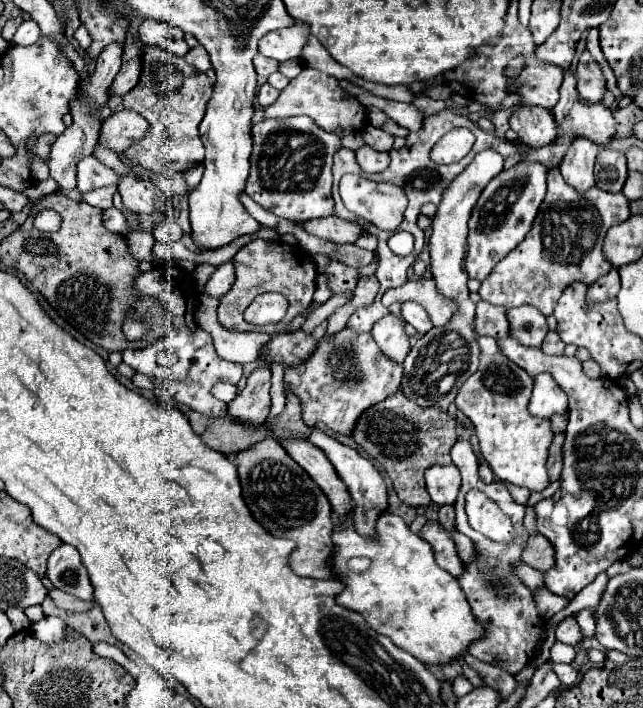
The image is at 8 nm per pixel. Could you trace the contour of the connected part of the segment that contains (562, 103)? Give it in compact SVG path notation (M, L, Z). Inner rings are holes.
M564 73L564 83L560 87L560 101L552 109L560 131L586 135L598 145L608 145L616 137L616 121L612 111L602 102L588 105L578 99L574 87L576 75Z

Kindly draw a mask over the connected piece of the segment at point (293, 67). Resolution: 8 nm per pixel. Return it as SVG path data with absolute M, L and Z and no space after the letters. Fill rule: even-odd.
M284 61L284 63L280 63L280 69L278 69L282 75L286 75L288 79L294 79L300 71L302 71L302 65L300 65L300 61Z

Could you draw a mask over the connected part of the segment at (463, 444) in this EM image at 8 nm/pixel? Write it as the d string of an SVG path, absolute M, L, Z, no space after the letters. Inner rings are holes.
M458 439L454 443L454 447L450 449L450 457L452 457L452 463L460 469L460 475L462 475L462 487L460 487L458 499L454 503L454 507L456 507L456 529L460 533L468 535L474 541L476 551L478 551L478 557L466 567L466 575L462 575L462 579L458 579L458 583L464 589L466 599L468 599L474 615L486 627L486 637L480 639L478 643L470 645L470 653L476 659L480 659L480 661L484 661L488 665L500 667L506 673L516 675L518 671L522 671L534 659L534 651L536 651L536 645L538 645L538 639L540 639L542 627L544 627L544 621L538 615L538 609L536 609L536 603L532 599L530 589L514 575L514 571L510 567L510 563L516 561L518 555L522 555L522 547L526 545L526 527L522 525L524 505L518 505L510 497L510 493L508 493L508 489L506 489L506 485L502 481L486 485L480 479L480 475L478 475L478 459L476 459L468 439ZM470 489L484 491L506 515L510 515L510 519L514 523L514 529L516 529L516 537L510 543L496 543L496 541L484 537L482 533L474 531L470 525L466 525L464 495Z

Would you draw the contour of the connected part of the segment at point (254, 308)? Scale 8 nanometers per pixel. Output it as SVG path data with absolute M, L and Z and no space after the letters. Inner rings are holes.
M262 293L258 295L252 305L246 309L246 321L254 325L268 325L268 323L278 323L282 315L286 315L286 297L278 293Z

